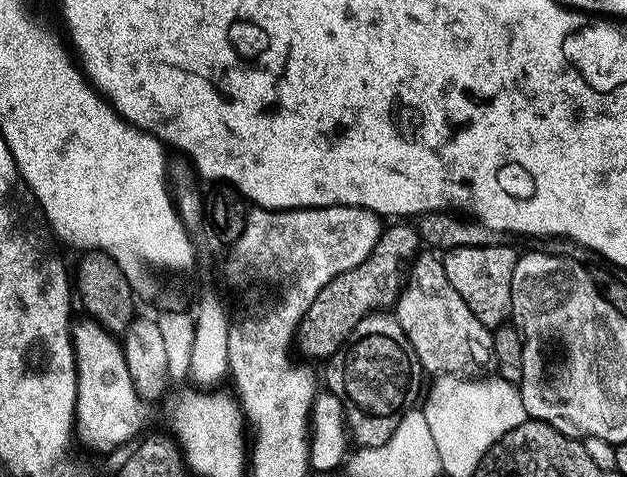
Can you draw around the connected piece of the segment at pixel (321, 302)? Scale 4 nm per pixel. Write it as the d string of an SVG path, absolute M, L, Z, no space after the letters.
M382 230L381 239L375 245L371 257L367 257L367 261L363 261L363 265L335 277L335 281L331 281L331 285L327 285L327 289L323 289L323 293L319 293L319 297L315 297L315 305L311 305L307 317L301 323L299 332L299 351L301 347L302 353L307 357L305 359L309 361L315 361L311 359L322 359L322 361L332 359L333 354L345 344L347 337L351 337L351 333L355 333L355 325L359 325L359 321L378 313L388 312L401 295L401 289L407 278L407 265L412 264L418 253L419 236L416 230Z

